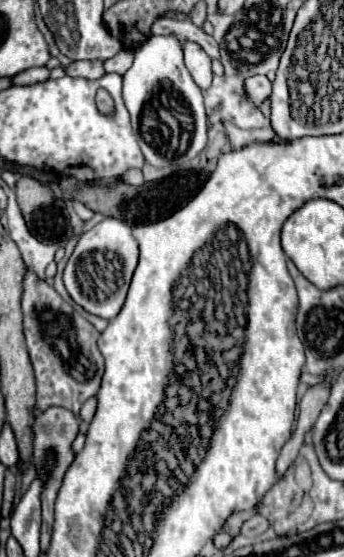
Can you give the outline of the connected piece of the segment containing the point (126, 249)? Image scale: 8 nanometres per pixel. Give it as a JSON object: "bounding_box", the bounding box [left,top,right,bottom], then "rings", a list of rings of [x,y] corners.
{"bounding_box":[63,217,139,321],"rings":[[[109,217],[95,225],[93,229],[85,231],[79,237],[79,243],[73,255],[69,257],[63,273],[63,281],[71,299],[97,317],[103,317],[107,321],[113,319],[125,303],[127,289],[137,267],[137,257],[139,257],[137,241],[127,223]]]}

